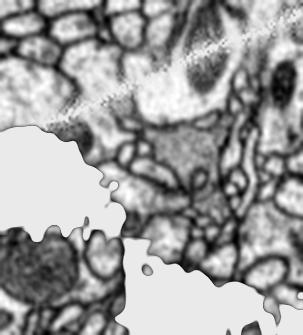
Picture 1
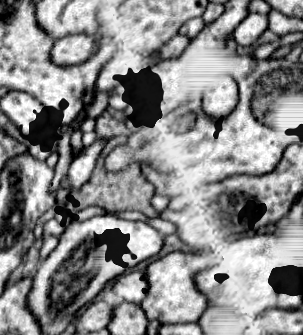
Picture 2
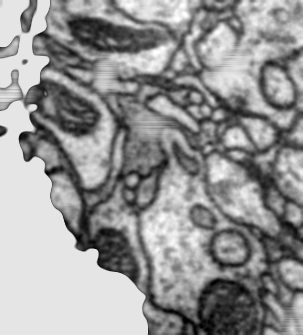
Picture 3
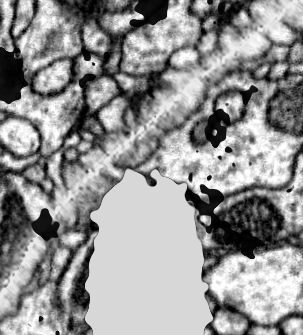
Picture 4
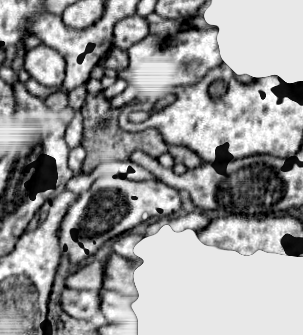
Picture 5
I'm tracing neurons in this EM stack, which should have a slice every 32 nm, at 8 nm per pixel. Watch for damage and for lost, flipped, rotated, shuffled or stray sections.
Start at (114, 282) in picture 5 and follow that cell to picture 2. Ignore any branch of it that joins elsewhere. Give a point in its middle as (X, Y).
(129, 322)

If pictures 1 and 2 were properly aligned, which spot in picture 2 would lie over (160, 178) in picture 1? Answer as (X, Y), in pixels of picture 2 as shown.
(156, 168)

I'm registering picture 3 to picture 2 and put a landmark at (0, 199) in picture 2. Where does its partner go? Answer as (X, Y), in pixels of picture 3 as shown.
(128, 24)

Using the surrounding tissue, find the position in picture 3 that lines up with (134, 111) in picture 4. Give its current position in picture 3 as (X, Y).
(242, 160)

